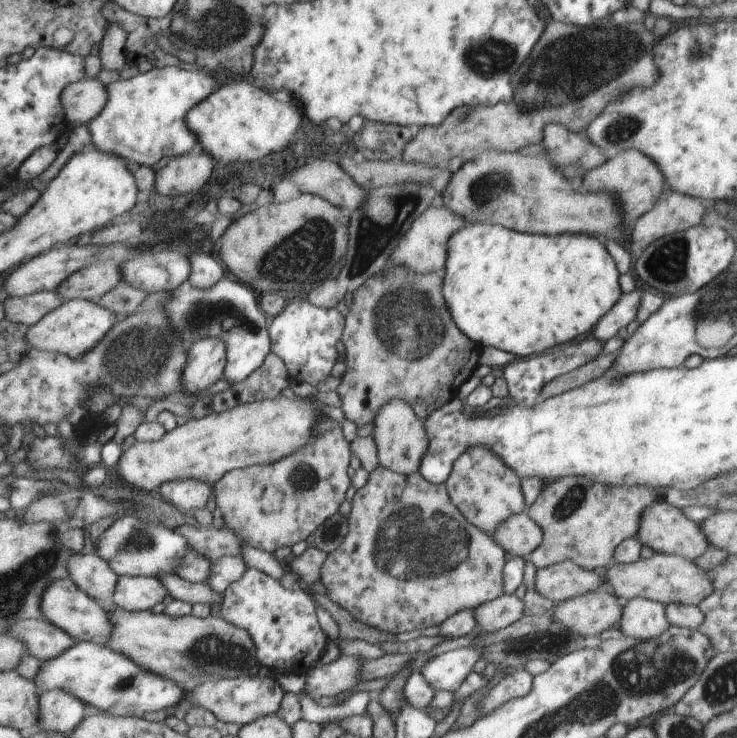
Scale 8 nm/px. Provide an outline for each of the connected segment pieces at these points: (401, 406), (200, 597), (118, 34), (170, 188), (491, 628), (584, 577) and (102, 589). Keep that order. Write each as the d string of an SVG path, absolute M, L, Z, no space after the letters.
M390 400L380 408L374 420L372 438L378 452L378 464L400 474L419 472L420 460L428 450L428 434L424 423L417 418L414 409L404 400Z
M168 572L158 576L156 580L160 580L166 586L168 595L174 600L187 602L191 605L194 603L208 603L210 605L222 603L222 593L218 594L208 584L188 582L180 576L174 573L168 574Z
M109 22L106 32L100 42L99 56L102 60L102 69L108 72L120 71L127 62L124 46L128 33L115 22Z
M194 146L188 154L180 155L168 162L164 168L156 169L156 193L163 196L188 194L200 190L214 170L214 158Z
M503 594L472 609L480 632L498 632L523 617L524 602L515 594Z
M570 561L538 569L535 576L536 591L554 603L588 594L600 585L604 586L602 570L584 570Z
M72 554L67 564L68 578L84 591L92 595L104 609L113 603L112 596L116 590L118 577L112 572L108 562L104 562L97 554Z

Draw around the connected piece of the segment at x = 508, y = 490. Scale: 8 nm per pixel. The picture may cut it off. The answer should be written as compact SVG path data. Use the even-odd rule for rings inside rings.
M472 446L459 456L445 485L448 496L467 522L489 534L504 520L528 510L520 478L502 462L502 458L498 458L484 446Z

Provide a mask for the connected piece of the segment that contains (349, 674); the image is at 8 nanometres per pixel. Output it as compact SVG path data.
M340 655L338 660L327 665L316 665L308 671L302 694L310 698L338 696L352 690L358 680L358 670L361 668L360 660L355 656Z

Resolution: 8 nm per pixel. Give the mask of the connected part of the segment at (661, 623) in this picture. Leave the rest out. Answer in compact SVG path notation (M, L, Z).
M636 597L623 602L622 618L616 628L624 637L650 640L668 630L665 604Z

